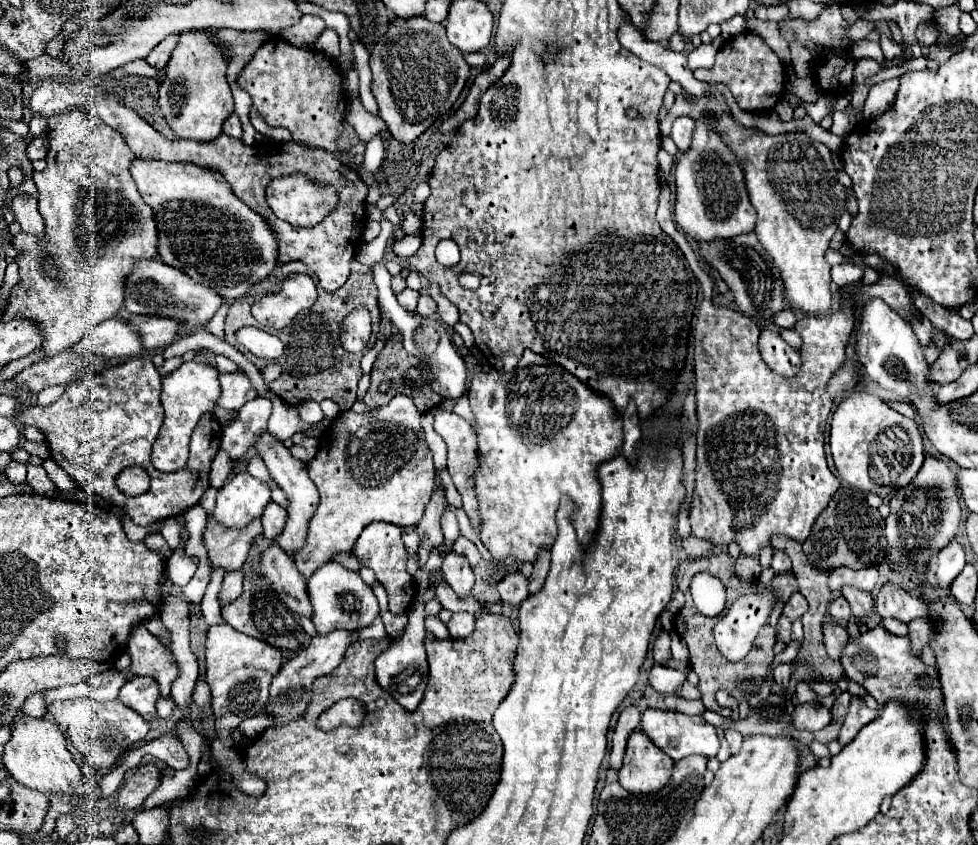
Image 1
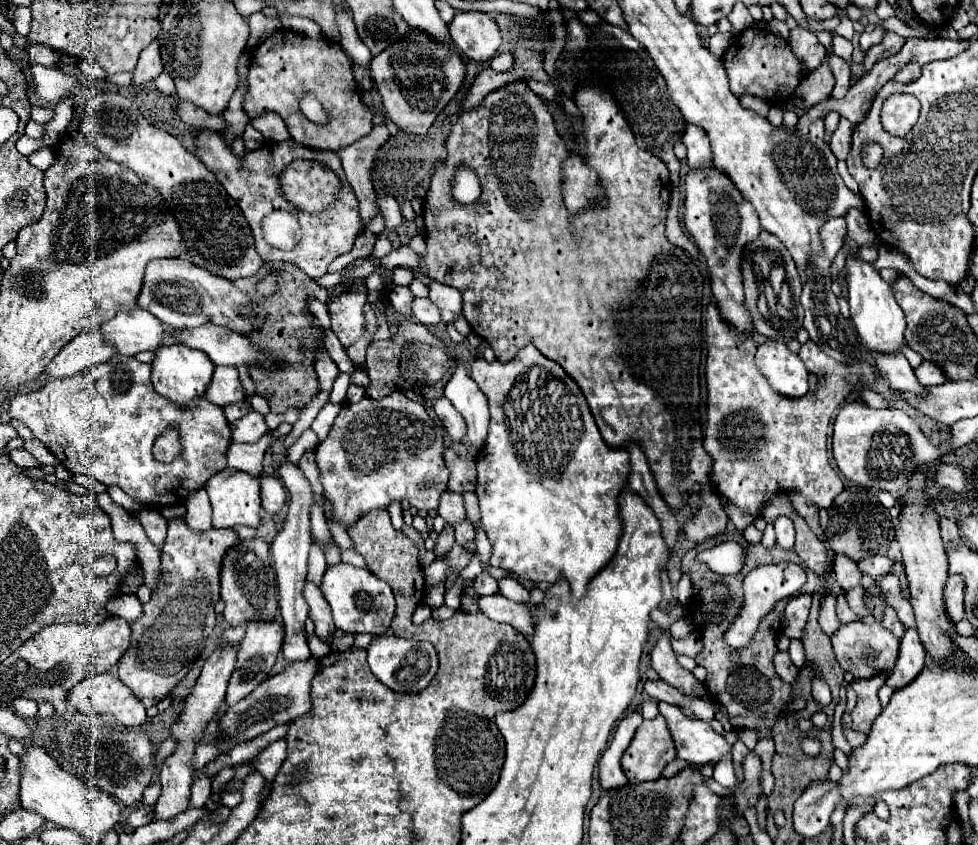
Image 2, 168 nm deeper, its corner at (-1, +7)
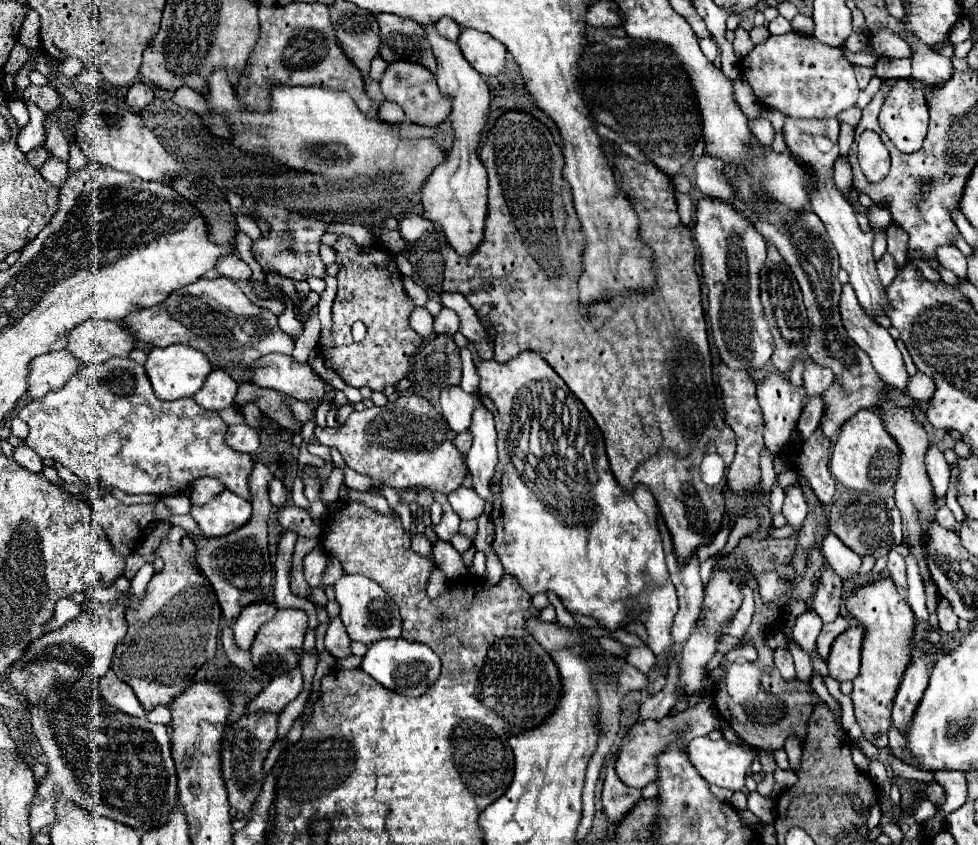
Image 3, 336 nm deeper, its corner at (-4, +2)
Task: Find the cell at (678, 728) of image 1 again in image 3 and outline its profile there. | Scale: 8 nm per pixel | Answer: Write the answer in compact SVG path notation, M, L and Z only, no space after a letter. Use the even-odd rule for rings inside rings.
M698 736L688 742L686 754L706 782L734 792L744 788L744 776L752 764L750 746Z

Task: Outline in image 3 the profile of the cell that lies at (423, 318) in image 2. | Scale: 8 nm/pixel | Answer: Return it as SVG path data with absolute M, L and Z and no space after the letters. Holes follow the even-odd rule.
M442 308L440 314L434 316L434 334L452 336L456 330L458 330L458 316L452 310Z

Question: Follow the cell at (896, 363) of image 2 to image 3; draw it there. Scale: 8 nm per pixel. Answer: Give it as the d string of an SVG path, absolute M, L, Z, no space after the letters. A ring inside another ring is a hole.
M844 284L844 288L842 288L840 314L842 314L842 322L846 324L846 330L850 332L850 338L852 338L862 350L866 350L866 354L870 356L872 366L874 366L874 370L878 372L878 376L880 376L882 380L886 380L890 386L904 390L910 376L908 376L908 372L906 372L902 354L900 354L900 350L898 350L896 344L894 344L894 338L890 336L890 332L888 332L886 328L882 328L880 324L874 324L874 322L862 312L862 308L860 308L860 304L858 304L858 300L856 300L854 290L852 290L850 284Z

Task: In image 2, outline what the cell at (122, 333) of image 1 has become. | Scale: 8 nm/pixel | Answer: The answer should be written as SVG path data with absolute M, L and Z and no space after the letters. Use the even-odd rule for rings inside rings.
M83 331L75 339L71 339L45 367L45 375L49 379L71 377L87 367L109 361L115 355L113 347L103 343L99 331Z

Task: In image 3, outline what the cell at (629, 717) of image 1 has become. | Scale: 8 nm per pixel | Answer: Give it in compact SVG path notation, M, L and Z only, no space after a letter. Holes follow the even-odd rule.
M612 756L606 766L606 778L604 778L604 790L602 790L602 804L604 804L604 812L610 818L610 824L614 824L614 820L618 820L618 816L626 812L626 808L632 808L642 796L640 790L626 786L618 778L614 764L616 764L616 756Z

